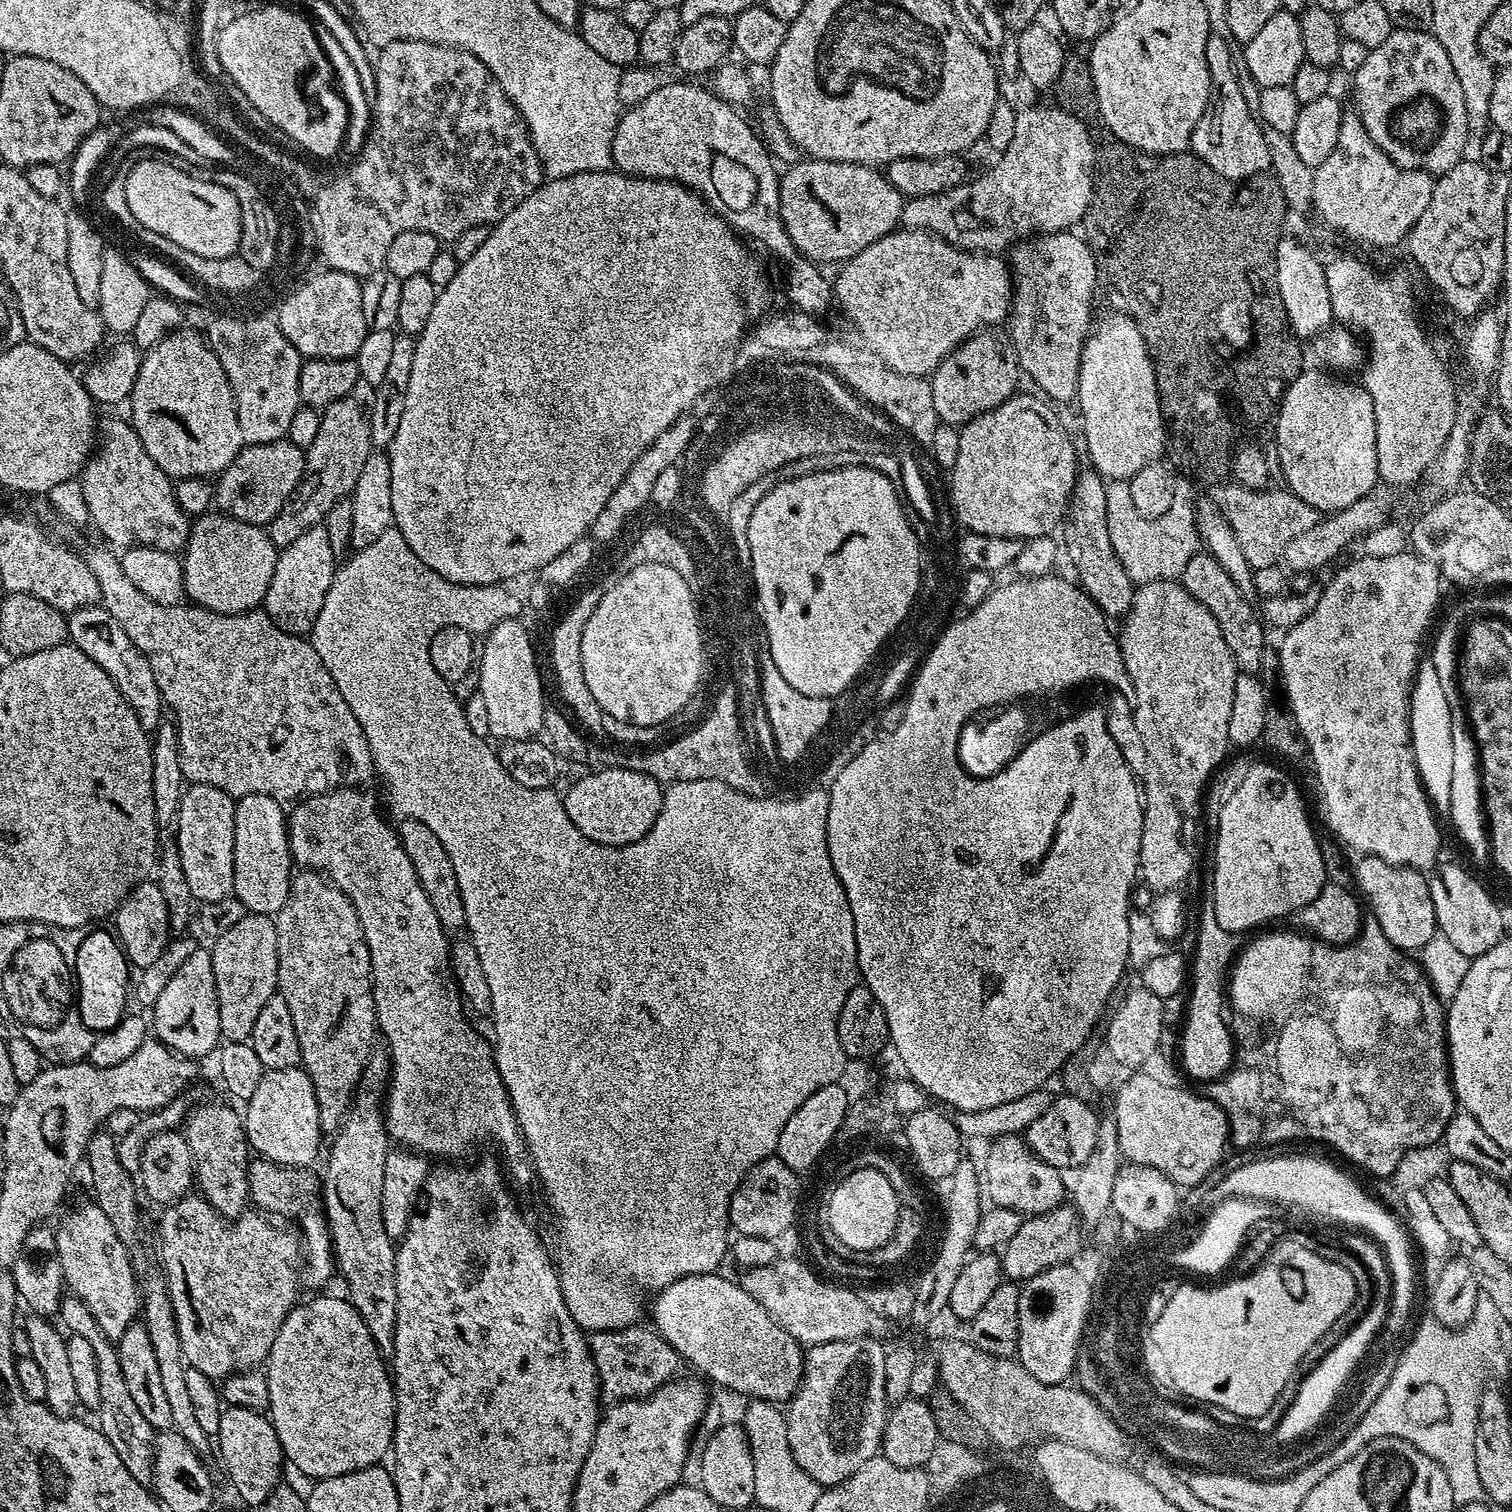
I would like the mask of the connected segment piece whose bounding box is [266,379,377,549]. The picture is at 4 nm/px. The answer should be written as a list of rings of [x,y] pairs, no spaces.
[[[359,380],[346,394],[346,398],[338,398],[329,408],[320,413],[320,425],[314,442],[306,450],[304,457],[304,476],[296,493],[284,503],[280,513],[266,526],[268,537],[277,549],[290,546],[294,538],[302,538],[306,530],[323,525],[328,511],[338,501],[351,497],[354,486],[358,482],[358,474],[362,474],[362,466],[374,447],[371,440],[371,408],[374,406],[377,385]]]

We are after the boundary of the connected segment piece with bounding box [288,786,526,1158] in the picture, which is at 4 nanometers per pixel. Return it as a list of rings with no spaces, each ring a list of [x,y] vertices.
[[[336,786],[331,790],[325,790],[323,792],[317,792],[315,796],[305,796],[295,805],[296,808],[291,809],[290,815],[288,816],[288,841],[290,842],[290,850],[292,851],[292,859],[301,869],[304,870],[322,870],[323,875],[327,876],[333,884],[338,885],[344,893],[350,898],[350,902],[354,906],[354,910],[358,914],[358,918],[362,922],[362,930],[364,931],[364,937],[366,938],[366,946],[370,950],[370,958],[372,959],[372,993],[376,999],[376,1027],[378,1029],[379,1035],[382,1040],[388,1043],[388,1048],[386,1047],[387,1055],[390,1057],[390,1083],[388,1085],[388,1090],[386,1093],[386,1123],[388,1126],[388,1135],[397,1145],[403,1146],[405,1149],[415,1150],[417,1153],[421,1154],[431,1154],[433,1152],[436,1156],[448,1156],[444,1158],[460,1158],[463,1152],[468,1152],[471,1150],[475,1144],[484,1144],[487,1140],[493,1140],[494,1143],[500,1144],[500,1148],[508,1156],[524,1156],[526,1152],[526,1145],[524,1143],[524,1138],[520,1133],[520,1123],[516,1120],[515,1110],[512,1108],[511,1098],[508,1096],[508,1090],[504,1085],[502,1078],[500,1077],[498,1066],[496,1065],[496,1058],[494,1055],[494,1048],[491,1043],[488,1044],[483,1040],[482,1037],[476,1033],[476,1028],[474,1025],[468,1021],[469,1013],[466,1011],[466,1005],[460,995],[460,989],[456,987],[456,977],[452,975],[452,969],[450,967],[450,961],[448,958],[448,949],[450,947],[450,936],[449,933],[444,931],[442,922],[438,922],[438,914],[434,914],[434,906],[430,902],[430,898],[426,898],[426,890],[422,890],[422,886],[418,882],[418,874],[414,870],[414,866],[411,865],[410,858],[407,857],[407,852],[404,849],[402,842],[400,841],[400,833],[395,827],[392,828],[388,825],[388,820],[386,817],[380,813],[380,808],[376,805],[376,800],[371,796],[370,793],[364,792],[368,790],[361,790],[356,786]]]

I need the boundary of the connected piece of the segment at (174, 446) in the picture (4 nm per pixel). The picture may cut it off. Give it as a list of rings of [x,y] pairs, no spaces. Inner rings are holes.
[[[187,326],[169,332],[156,345],[143,353],[140,361],[140,373],[132,387],[130,405],[132,428],[142,438],[146,454],[162,466],[167,476],[185,480],[191,476],[216,478],[234,462],[234,458],[245,447],[242,438],[242,426],[238,426],[236,399],[232,393],[232,384],[222,370],[222,362],[209,348],[207,339]]]

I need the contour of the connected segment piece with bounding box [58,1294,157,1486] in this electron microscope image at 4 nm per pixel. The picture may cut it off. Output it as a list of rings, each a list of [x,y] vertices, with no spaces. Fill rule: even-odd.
[[[67,1295],[60,1303],[58,1313],[61,1325],[72,1334],[88,1340],[94,1349],[96,1356],[96,1367],[98,1367],[99,1381],[99,1406],[96,1409],[98,1421],[97,1427],[103,1436],[110,1442],[110,1446],[118,1453],[118,1458],[125,1463],[126,1470],[133,1475],[134,1480],[143,1485],[149,1485],[153,1481],[152,1462],[155,1455],[156,1429],[150,1426],[150,1422],[139,1412],[138,1406],[134,1403],[134,1398],[127,1389],[126,1378],[122,1376],[119,1349],[115,1343],[108,1340],[102,1334],[101,1327],[95,1322],[90,1310],[76,1296]]]

